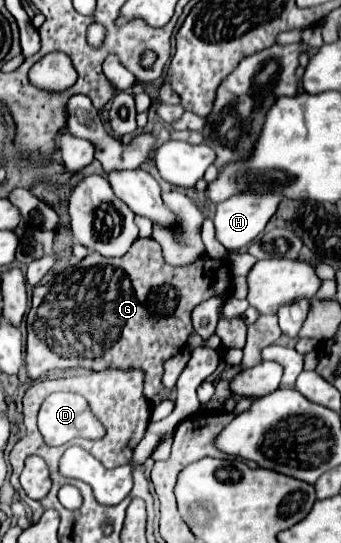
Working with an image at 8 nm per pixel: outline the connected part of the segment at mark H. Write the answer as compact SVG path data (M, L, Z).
M239 193L219 203L215 219L213 219L215 229L217 229L217 239L225 245L227 251L243 249L265 229L269 219L275 215L281 199L283 199L281 193Z

